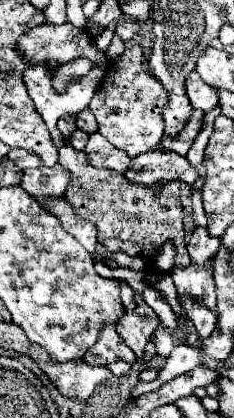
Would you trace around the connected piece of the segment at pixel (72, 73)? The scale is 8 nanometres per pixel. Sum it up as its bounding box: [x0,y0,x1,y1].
[52,58,92,93]

